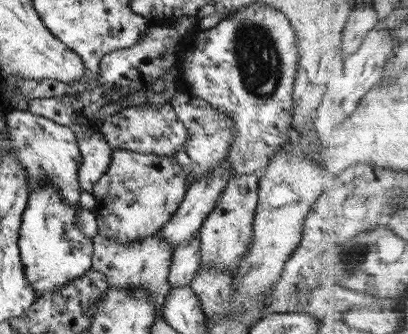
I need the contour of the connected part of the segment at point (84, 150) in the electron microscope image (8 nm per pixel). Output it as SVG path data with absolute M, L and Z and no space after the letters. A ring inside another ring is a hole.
M100 132L75 136L75 140L82 156L80 169L78 169L79 191L91 191L94 183L107 172L112 149L108 147Z

